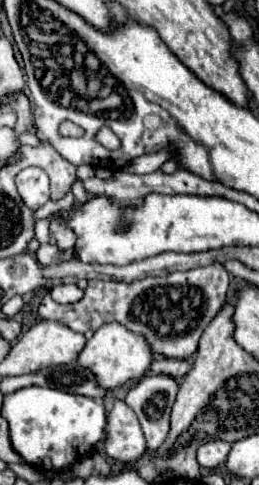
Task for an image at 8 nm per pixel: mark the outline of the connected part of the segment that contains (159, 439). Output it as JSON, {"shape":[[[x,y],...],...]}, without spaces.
{"shape":[[[147,375],[137,387],[133,387],[125,403],[137,415],[145,441],[147,453],[155,455],[169,433],[169,413],[177,395],[177,381],[169,375]]]}

